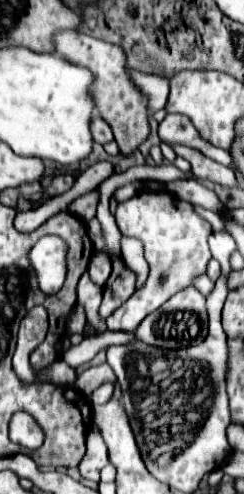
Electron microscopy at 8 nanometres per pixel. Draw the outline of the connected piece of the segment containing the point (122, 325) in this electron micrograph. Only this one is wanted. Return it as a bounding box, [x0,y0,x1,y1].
[107,192,211,332]

